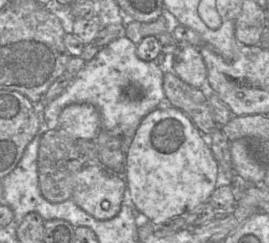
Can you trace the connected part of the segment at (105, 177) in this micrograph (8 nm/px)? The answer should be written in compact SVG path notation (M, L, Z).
M92 164L77 175L72 200L94 218L109 220L119 213L125 189L122 175Z

